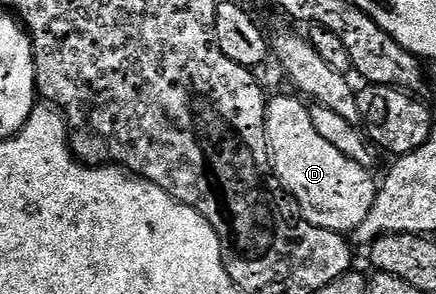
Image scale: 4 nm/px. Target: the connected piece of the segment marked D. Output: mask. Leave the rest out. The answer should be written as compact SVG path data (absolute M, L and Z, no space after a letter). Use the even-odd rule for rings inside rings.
M293 97L272 98L267 107L265 130L273 171L285 192L297 202L301 216L312 225L327 231L352 234L359 223L367 219L367 211L371 211L377 198L378 182L373 182L374 174L370 170L347 159L343 151L327 143L311 123L310 106Z

